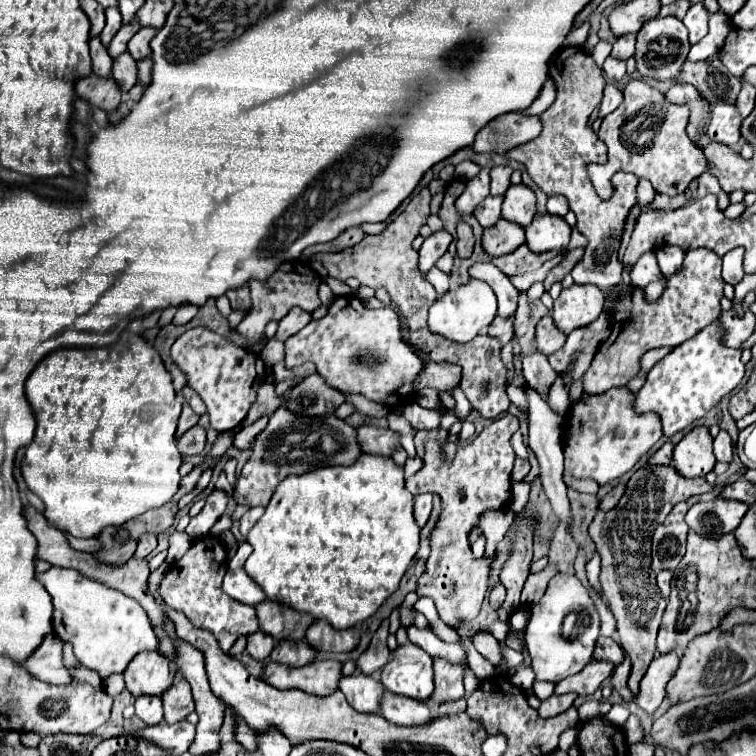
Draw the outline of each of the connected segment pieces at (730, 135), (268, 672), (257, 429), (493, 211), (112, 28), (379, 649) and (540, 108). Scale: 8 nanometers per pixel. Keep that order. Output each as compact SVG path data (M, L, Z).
M715 103L711 117L709 117L709 127L707 127L707 135L711 137L711 141L717 143L725 143L727 147L735 147L741 139L741 115L735 109L735 105L729 103Z
M313 661L305 667L287 667L279 663L265 663L263 675L265 683L277 689L301 689L311 695L331 695L341 679L339 661Z
M261 417L261 419L257 419L253 425L249 425L249 427L243 427L237 435L235 435L235 447L237 449L251 449L251 445L253 445L253 439L267 427L267 417Z
M489 195L487 199L483 199L483 203L477 207L477 211L473 211L473 215L477 217L477 221L483 227L493 227L493 223L497 223L501 219L501 203L503 203L503 197Z
M109 7L109 9L105 9L105 17L107 17L107 23L105 23L105 29L101 31L99 39L101 39L101 43L105 43L105 47L107 47L109 41L111 41L111 37L113 37L113 35L119 31L119 27L121 27L121 15L119 15L117 7Z
M383 621L379 625L379 629L375 631L375 635L373 635L367 651L357 659L357 669L361 673L373 675L373 673L377 673L389 661L391 651L387 647L387 635L389 635L387 631L389 631L389 621Z
M549 77L549 79L545 81L541 93L539 93L539 99L535 99L533 105L531 105L527 111L523 111L523 113L525 113L525 115L541 115L543 111L547 111L547 109L553 105L555 95L557 95L557 93L555 93L555 83L553 83L553 79Z

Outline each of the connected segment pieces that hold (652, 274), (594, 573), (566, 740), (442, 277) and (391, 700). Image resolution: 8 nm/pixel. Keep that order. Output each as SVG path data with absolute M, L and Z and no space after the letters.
M649 251L645 255L641 255L641 259L637 259L637 263L631 269L631 281L635 287L647 287L647 283L661 279L661 271L657 267L657 259L655 253Z
M597 553L587 563L587 579L589 579L589 585L593 587L593 591L601 597L601 585L599 585L599 555Z
M577 724L575 727L571 729L567 729L564 731L559 739L559 749L568 750L572 745L576 743L577 740L577 731L579 730L579 725Z
M433 267L427 273L427 281L433 285L433 289L437 291L437 295L443 295L445 291L449 291L449 277L443 271L439 271L437 267Z
M383 691L381 707L377 713L381 717L385 717L389 723L405 725L405 727L423 725L433 719L431 707L427 703L421 703L421 701L415 701L409 697L405 699L403 695L395 695L391 691Z

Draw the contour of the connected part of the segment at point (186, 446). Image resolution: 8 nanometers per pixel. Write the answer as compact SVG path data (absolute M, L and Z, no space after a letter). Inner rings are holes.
M195 425L177 441L177 445L179 445L181 455L197 455L203 451L205 441L207 441L205 429L201 425Z

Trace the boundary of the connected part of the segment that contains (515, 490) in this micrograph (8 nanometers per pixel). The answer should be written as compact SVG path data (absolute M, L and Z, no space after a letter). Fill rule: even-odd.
M512 481L511 501L509 507L517 513L523 509L528 501L530 485L526 481Z

